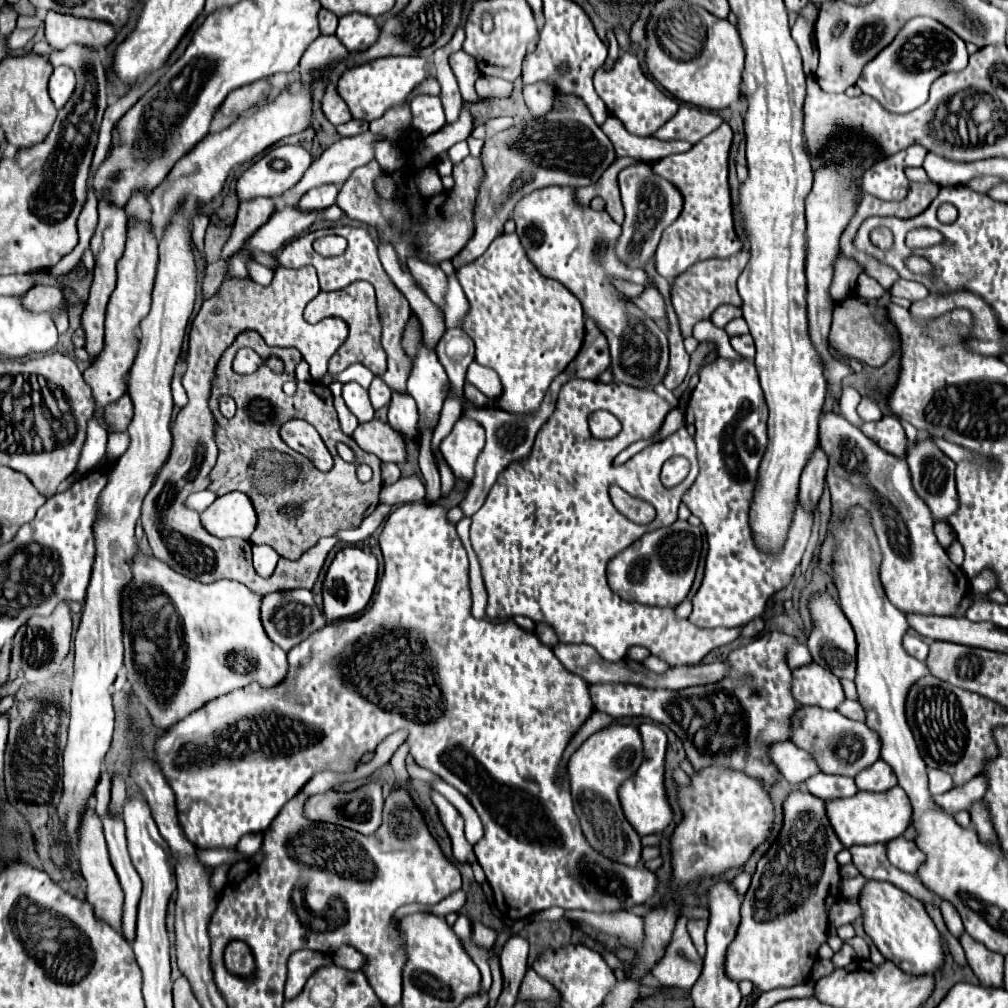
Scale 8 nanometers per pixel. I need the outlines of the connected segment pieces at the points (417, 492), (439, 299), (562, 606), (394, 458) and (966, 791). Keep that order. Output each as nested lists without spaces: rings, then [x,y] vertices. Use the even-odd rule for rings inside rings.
[[[409,476],[409,478],[399,478],[395,484],[385,485],[381,488],[379,502],[395,506],[403,502],[415,502],[425,498],[425,488],[421,478]]]
[[[411,256],[407,260],[407,268],[413,276],[415,286],[419,286],[443,314],[443,296],[447,292],[447,276],[443,274],[443,270],[437,264],[427,264],[419,260],[417,256]]]
[[[573,380],[561,388],[555,412],[547,420],[547,424],[543,424],[543,430],[537,432],[531,456],[513,462],[507,470],[503,470],[503,476],[499,476],[499,480],[493,484],[493,490],[489,492],[485,504],[471,516],[471,546],[479,558],[483,582],[487,588],[489,618],[511,618],[521,614],[531,618],[535,624],[545,622],[555,630],[559,642],[589,644],[599,652],[599,656],[603,656],[609,662],[621,660],[631,646],[643,646],[649,648],[651,654],[655,654],[657,658],[667,660],[671,666],[699,664],[713,648],[729,644],[739,636],[741,628],[703,630],[693,626],[689,620],[677,620],[673,608],[655,608],[637,602],[623,602],[615,592],[611,592],[605,578],[607,562],[617,552],[631,546],[645,532],[671,526],[677,520],[679,500],[699,474],[695,442],[683,428],[683,456],[691,462],[691,470],[679,486],[665,488],[659,480],[659,474],[619,474],[619,482],[625,492],[629,492],[633,498],[647,500],[655,508],[657,516],[649,526],[639,526],[627,520],[613,508],[607,496],[609,484],[615,482],[615,468],[611,464],[613,456],[625,450],[631,442],[647,440],[647,436],[651,436],[651,432],[659,428],[659,424],[665,420],[671,408],[673,406],[667,404],[667,400],[657,396],[653,390],[639,390],[633,386],[619,384],[615,380],[609,384]],[[595,410],[607,410],[613,416],[617,416],[623,424],[623,430],[609,440],[593,438],[587,426],[587,416]]]
[[[381,420],[363,422],[353,432],[353,440],[365,452],[373,452],[381,462],[401,464],[407,458],[405,440],[399,436],[399,430],[383,426]]]
[[[975,776],[967,784],[955,786],[945,794],[935,796],[935,802],[947,814],[955,814],[957,810],[967,810],[975,800],[983,798],[985,790],[987,790],[987,780],[983,776]]]

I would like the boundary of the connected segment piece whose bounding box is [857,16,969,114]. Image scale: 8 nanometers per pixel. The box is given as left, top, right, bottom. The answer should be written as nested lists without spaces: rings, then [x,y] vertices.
[[[911,18],[895,36],[895,40],[883,48],[861,72],[857,86],[863,94],[879,100],[883,108],[895,114],[905,114],[927,102],[929,86],[945,72],[963,70],[967,66],[965,42],[947,26],[933,18]]]

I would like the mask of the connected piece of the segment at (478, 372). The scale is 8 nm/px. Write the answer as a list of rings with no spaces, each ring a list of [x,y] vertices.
[[[471,364],[469,366],[467,382],[475,384],[491,400],[497,400],[501,396],[501,392],[503,392],[503,388],[501,388],[503,384],[501,384],[497,372],[491,370],[491,368],[485,368],[481,364]]]

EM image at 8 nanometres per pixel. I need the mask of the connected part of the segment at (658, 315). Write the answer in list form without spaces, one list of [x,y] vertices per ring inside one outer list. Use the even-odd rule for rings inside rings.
[[[647,286],[645,292],[639,298],[635,298],[633,302],[653,320],[663,320],[665,318],[665,300],[655,286]]]

